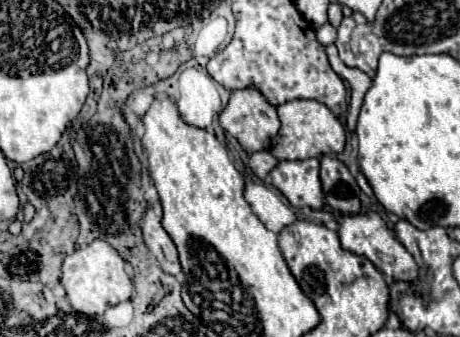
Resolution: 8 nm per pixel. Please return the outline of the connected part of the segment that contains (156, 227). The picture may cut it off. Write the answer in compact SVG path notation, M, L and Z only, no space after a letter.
M149 203L141 221L141 233L143 233L143 241L147 245L147 249L157 257L161 269L169 275L179 275L181 273L181 265L179 265L179 257L177 257L177 249L175 243L171 241L171 237L167 235L167 231L161 225L161 205L159 203Z

